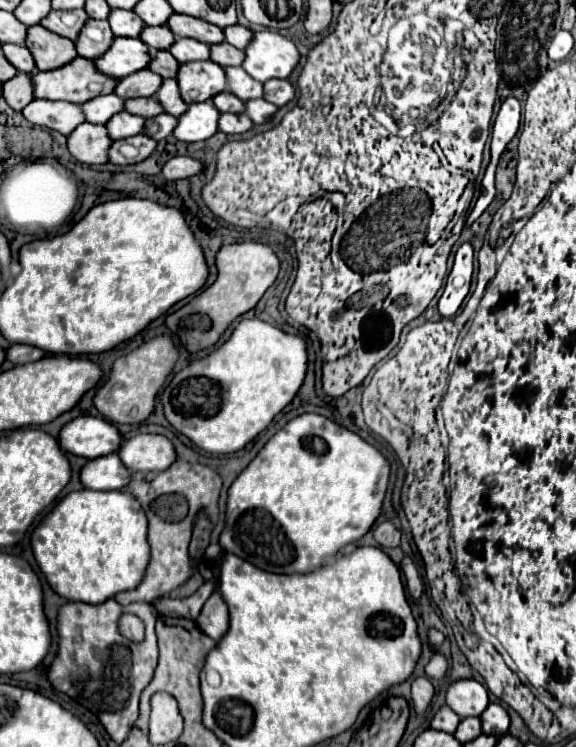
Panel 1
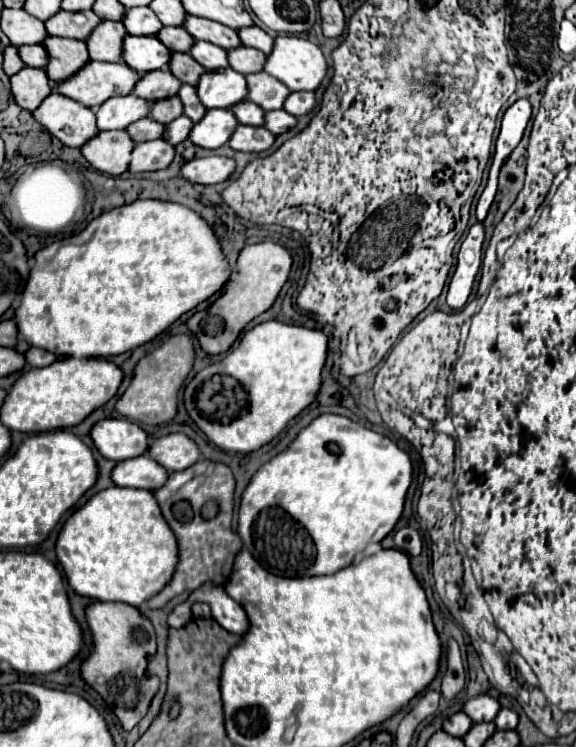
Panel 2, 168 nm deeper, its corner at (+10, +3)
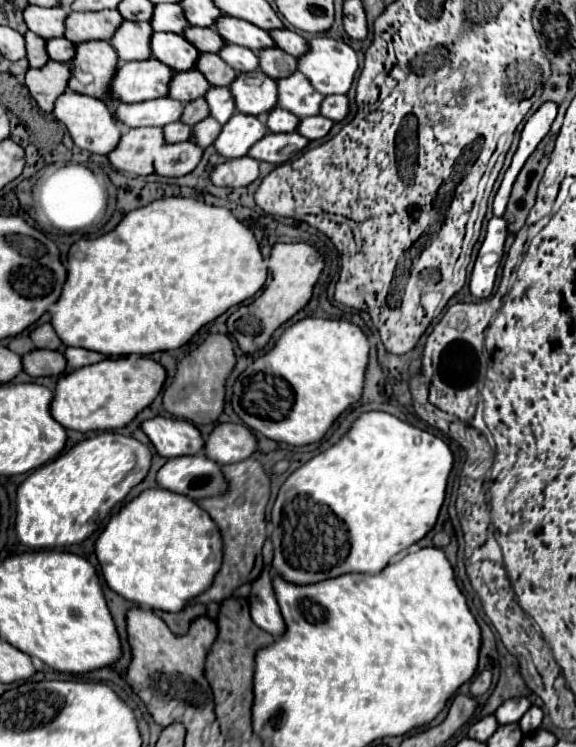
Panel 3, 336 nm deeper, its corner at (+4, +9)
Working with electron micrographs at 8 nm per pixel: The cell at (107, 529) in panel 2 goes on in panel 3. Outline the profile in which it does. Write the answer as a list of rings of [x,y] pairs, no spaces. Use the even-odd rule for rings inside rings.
[[[164,488],[144,490],[138,498],[126,502],[120,512],[110,516],[108,524],[100,530],[96,540],[96,556],[102,564],[106,584],[142,608],[164,612],[182,612],[192,598],[200,596],[212,586],[214,576],[222,566],[222,548],[222,534],[218,526],[214,528],[210,514],[206,514],[206,510],[200,508],[196,500]]]

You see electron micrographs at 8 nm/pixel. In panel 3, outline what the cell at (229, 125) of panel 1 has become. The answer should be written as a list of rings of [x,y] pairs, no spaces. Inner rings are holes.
[[[298,132],[294,134],[266,134],[262,142],[256,142],[256,146],[250,148],[250,156],[256,158],[258,162],[270,162],[270,164],[284,164],[288,162],[294,154],[304,150],[310,142],[300,136]]]

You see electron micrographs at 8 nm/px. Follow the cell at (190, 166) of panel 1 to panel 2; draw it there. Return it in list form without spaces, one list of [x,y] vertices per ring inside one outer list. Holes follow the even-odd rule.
[[[206,156],[206,158],[192,158],[182,164],[180,174],[182,178],[198,184],[218,184],[226,180],[234,172],[234,160],[224,156]]]

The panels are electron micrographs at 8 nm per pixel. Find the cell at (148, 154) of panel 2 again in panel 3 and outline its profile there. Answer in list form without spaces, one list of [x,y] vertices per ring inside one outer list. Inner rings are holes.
[[[194,142],[166,144],[156,156],[156,162],[154,162],[156,174],[170,176],[170,178],[186,176],[200,164],[202,154],[204,150]]]

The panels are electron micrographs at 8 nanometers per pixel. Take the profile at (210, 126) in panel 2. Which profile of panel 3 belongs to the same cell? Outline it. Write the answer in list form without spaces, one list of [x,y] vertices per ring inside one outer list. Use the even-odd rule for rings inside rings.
[[[236,112],[230,122],[222,126],[220,136],[216,138],[214,146],[218,154],[222,154],[228,160],[248,156],[248,150],[254,146],[254,142],[262,140],[268,134],[266,124],[260,118],[250,118],[250,114]]]

